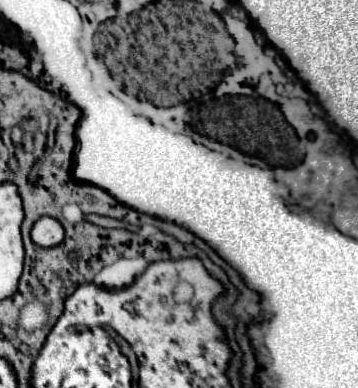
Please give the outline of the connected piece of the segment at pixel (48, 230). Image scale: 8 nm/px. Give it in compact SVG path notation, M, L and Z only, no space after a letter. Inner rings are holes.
M43 216L35 222L35 226L31 230L31 238L39 246L57 246L65 238L65 228L61 226L59 220L55 220L51 216Z

